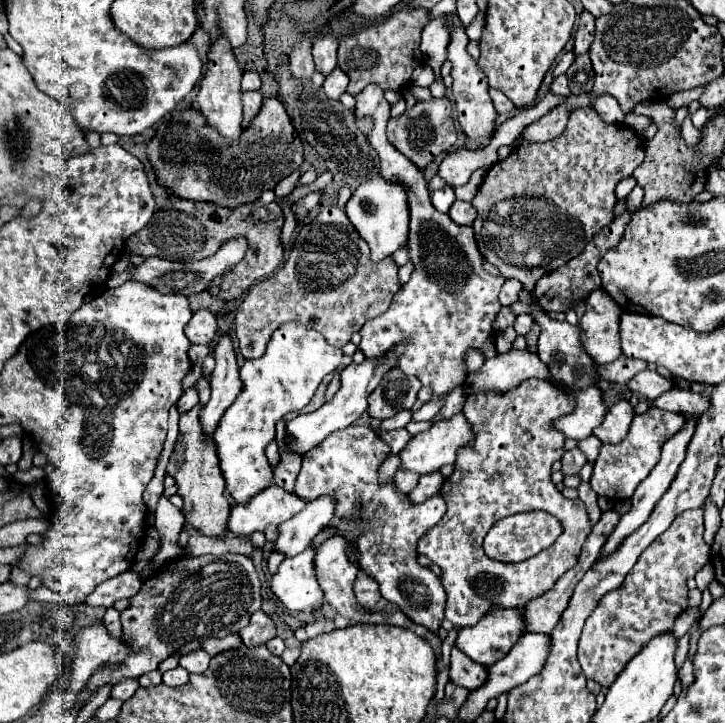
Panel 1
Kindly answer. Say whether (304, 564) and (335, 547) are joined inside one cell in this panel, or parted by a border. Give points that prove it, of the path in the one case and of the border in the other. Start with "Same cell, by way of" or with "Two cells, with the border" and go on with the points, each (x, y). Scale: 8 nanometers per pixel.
Two cells, with the border (317, 548), (317, 555), (315, 555), (315, 575), (318, 577), (320, 588), (322, 588), (323, 593), (325, 594), (326, 603)

